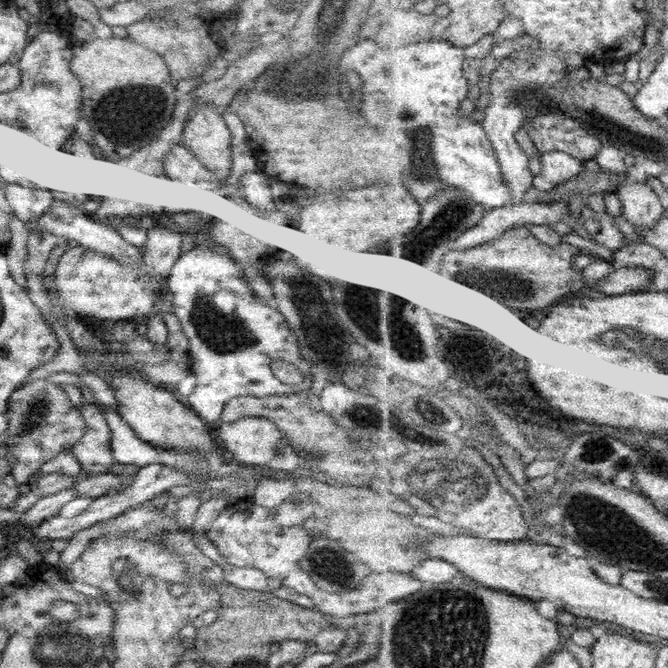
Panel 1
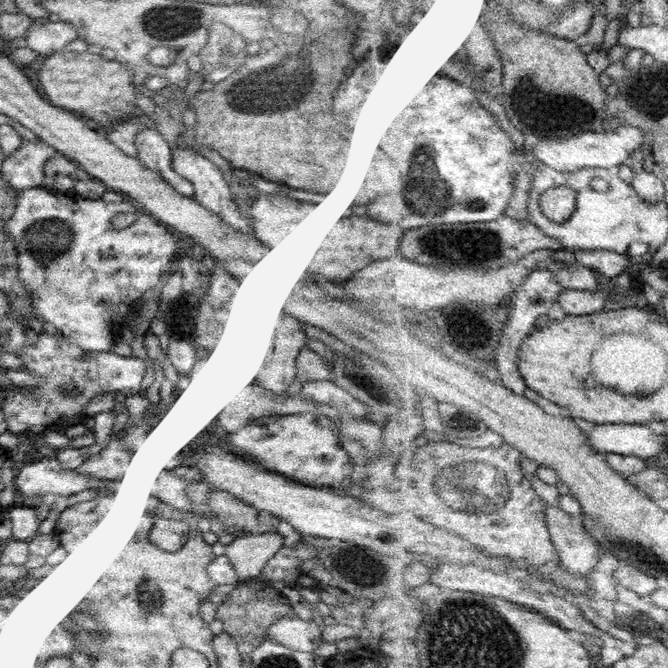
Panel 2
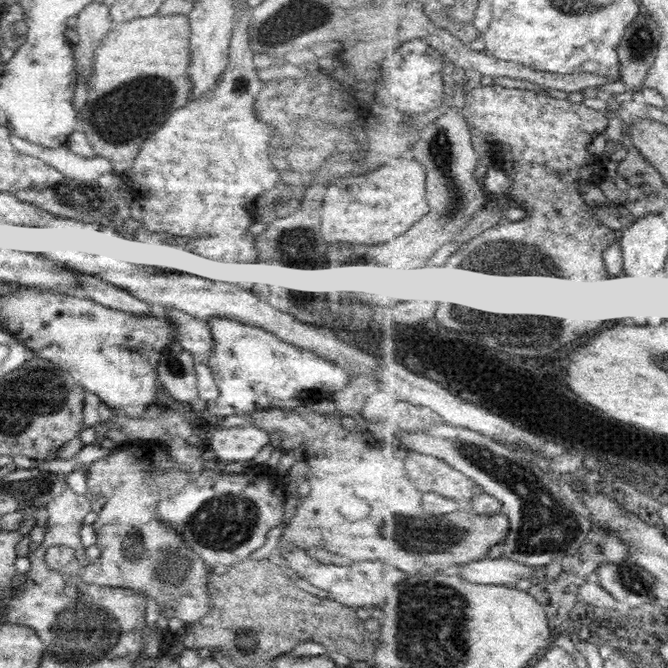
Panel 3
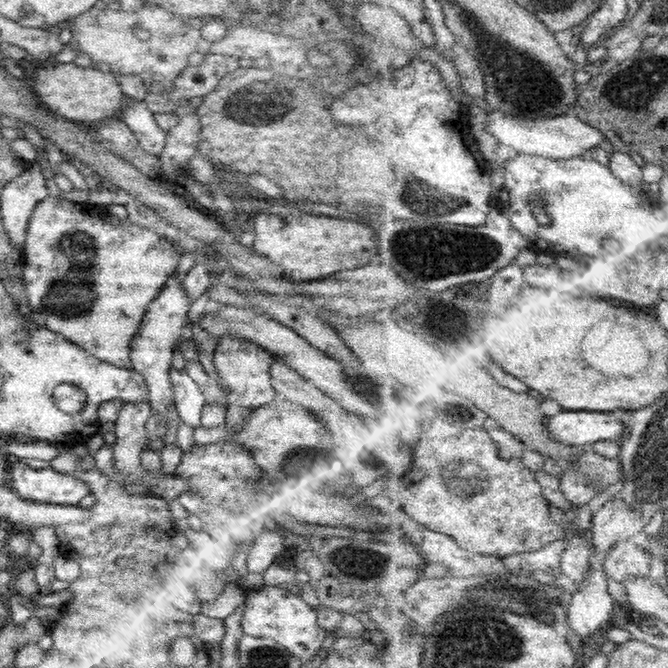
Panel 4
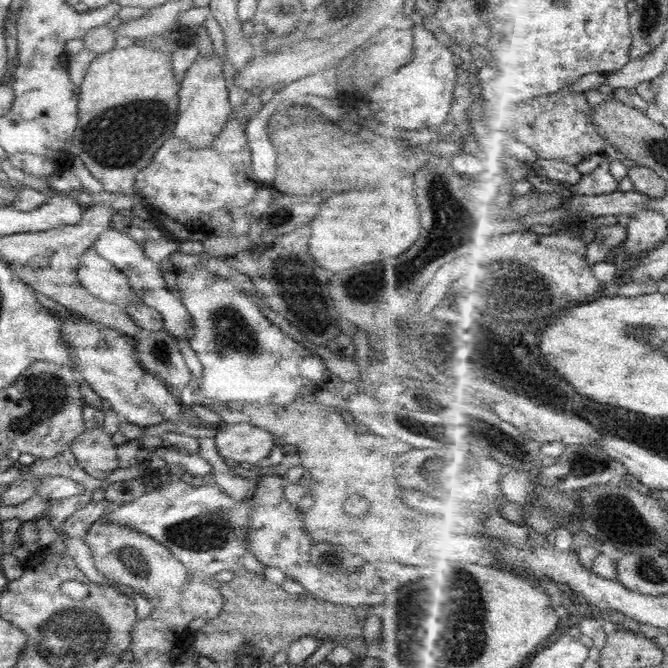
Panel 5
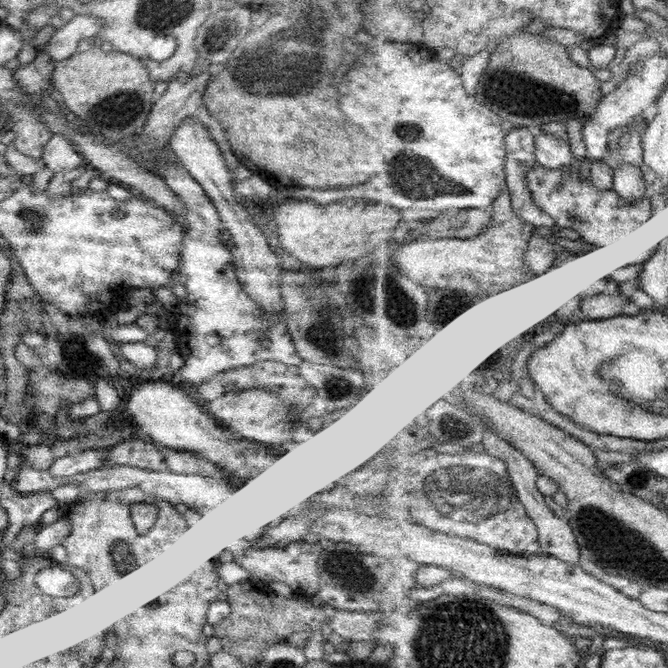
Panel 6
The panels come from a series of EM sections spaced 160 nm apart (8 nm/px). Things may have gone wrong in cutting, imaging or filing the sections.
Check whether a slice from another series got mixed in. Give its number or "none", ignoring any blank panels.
none

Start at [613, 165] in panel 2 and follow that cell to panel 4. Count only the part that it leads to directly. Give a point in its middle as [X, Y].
[567, 138]

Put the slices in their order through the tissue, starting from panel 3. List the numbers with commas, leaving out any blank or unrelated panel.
3, 5, 1, 6, 2, 4

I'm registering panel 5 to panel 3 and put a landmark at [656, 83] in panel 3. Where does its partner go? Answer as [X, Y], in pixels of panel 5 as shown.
[656, 88]

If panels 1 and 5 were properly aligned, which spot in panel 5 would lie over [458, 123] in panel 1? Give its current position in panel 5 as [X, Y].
[453, 143]

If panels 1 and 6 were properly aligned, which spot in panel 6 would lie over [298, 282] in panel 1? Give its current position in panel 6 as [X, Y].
[299, 268]

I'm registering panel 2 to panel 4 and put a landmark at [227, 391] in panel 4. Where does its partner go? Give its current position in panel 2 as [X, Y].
[250, 399]

